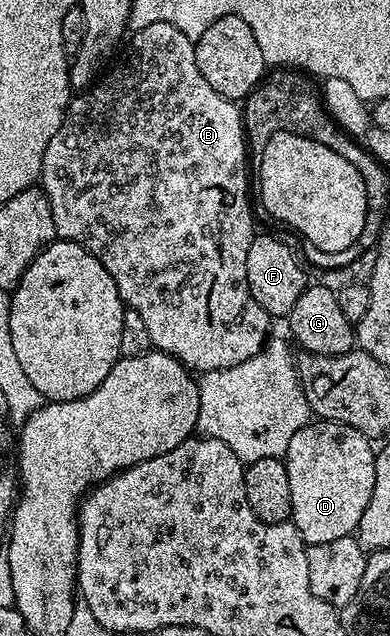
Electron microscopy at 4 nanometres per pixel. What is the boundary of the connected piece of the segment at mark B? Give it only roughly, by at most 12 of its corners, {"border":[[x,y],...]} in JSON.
{"border":[[171,22],[70,99],[39,186],[156,351],[271,336],[242,109]]}

